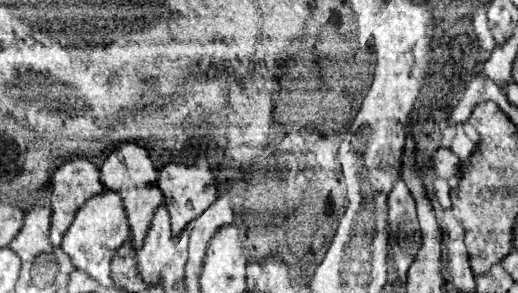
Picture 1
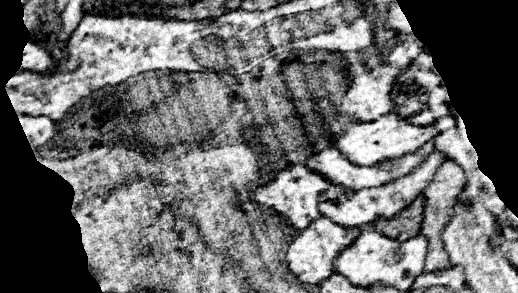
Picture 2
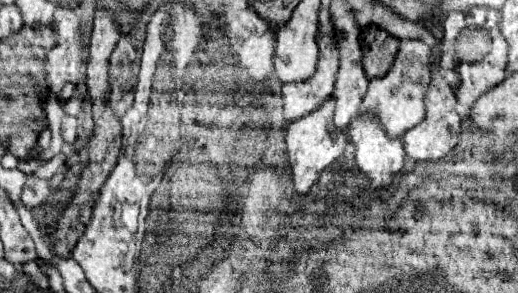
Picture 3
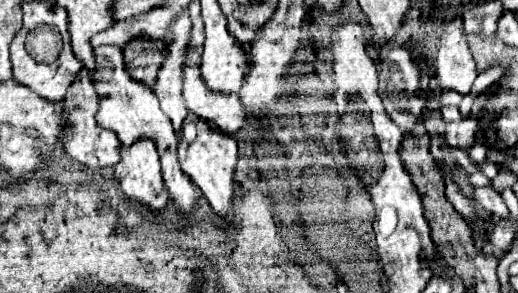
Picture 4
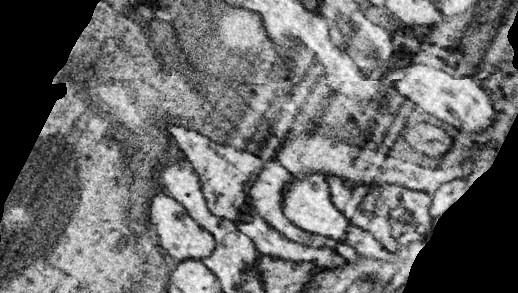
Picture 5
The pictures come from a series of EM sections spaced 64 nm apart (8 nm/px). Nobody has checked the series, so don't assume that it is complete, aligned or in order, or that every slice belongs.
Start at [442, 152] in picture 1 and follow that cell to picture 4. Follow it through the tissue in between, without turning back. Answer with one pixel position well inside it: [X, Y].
[459, 135]

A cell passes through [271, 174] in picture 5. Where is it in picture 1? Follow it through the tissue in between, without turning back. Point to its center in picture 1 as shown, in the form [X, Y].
[213, 217]

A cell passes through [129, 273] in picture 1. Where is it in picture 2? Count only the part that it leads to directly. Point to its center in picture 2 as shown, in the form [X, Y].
[405, 226]

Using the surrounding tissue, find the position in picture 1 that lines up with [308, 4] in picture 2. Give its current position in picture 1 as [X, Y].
[381, 235]

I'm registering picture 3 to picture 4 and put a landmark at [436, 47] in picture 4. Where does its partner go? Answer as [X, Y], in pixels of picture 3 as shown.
[81, 47]

